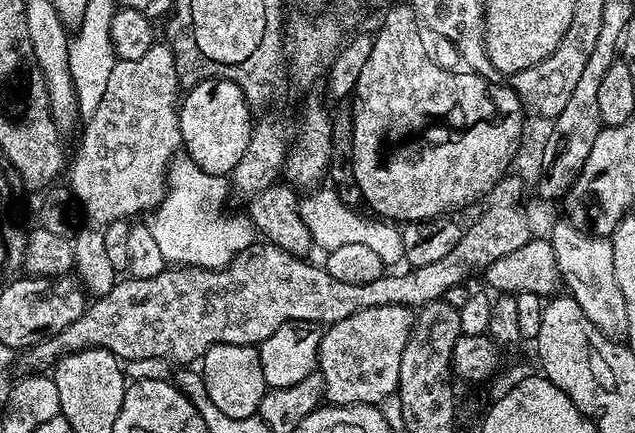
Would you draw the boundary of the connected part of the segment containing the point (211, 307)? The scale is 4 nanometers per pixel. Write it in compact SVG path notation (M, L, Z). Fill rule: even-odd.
M515 174L505 175L503 180L500 180L492 188L492 191L488 193L486 197L486 203L488 205L484 208L484 213L477 218L476 224L472 224L469 228L465 227L461 231L460 237L458 238L458 246L454 246L454 250L450 250L450 254L446 254L446 258L438 258L438 262L430 262L427 266L418 266L407 270L408 272L396 272L400 270L392 270L387 274L374 279L372 282L363 282L361 285L351 285L347 282L338 282L337 279L332 278L324 266L319 263L307 264L307 259L293 256L291 252L276 248L267 242L256 242L253 243L252 247L245 248L244 251L240 252L235 258L230 261L224 268L186 268L183 266L168 266L165 267L162 274L154 274L154 278L120 278L114 287L111 288L106 294L95 297L89 303L88 307L84 309L82 318L78 318L77 321L72 322L70 326L66 326L66 330L62 330L58 334L54 334L50 339L38 342L33 348L25 348L19 353L18 356L18 368L20 364L20 372L24 374L44 374L49 370L55 369L56 364L63 358L68 356L71 352L81 352L84 348L101 348L107 352L113 352L114 355L119 356L121 361L127 362L130 360L163 360L165 362L171 362L171 360L177 360L176 364L180 366L188 366L193 362L191 360L199 361L206 354L206 350L210 350L210 346L215 344L237 344L238 346L246 346L251 344L258 346L266 338L270 338L270 334L274 334L274 330L278 330L284 324L287 324L294 320L308 320L311 324L319 324L321 326L327 326L334 322L342 322L342 318L350 318L350 314L358 314L358 310L370 310L370 306L406 306L413 310L419 310L424 305L434 302L435 300L441 299L446 294L446 290L450 290L454 286L459 284L467 285L468 279L471 276L479 277L486 271L491 264L498 262L498 258L506 258L506 254L510 254L514 250L518 250L521 246L526 246L528 240L533 239L534 232L528 225L528 216L524 213L524 191L526 191L526 185L519 176Z

